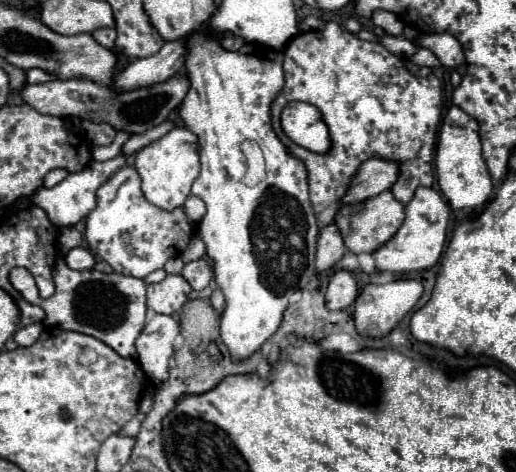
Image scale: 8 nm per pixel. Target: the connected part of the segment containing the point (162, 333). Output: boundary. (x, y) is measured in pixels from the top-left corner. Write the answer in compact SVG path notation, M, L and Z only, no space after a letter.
M154 315L136 339L138 361L144 373L154 381L168 381L170 357L174 357L174 350L181 348L184 341L174 315Z

